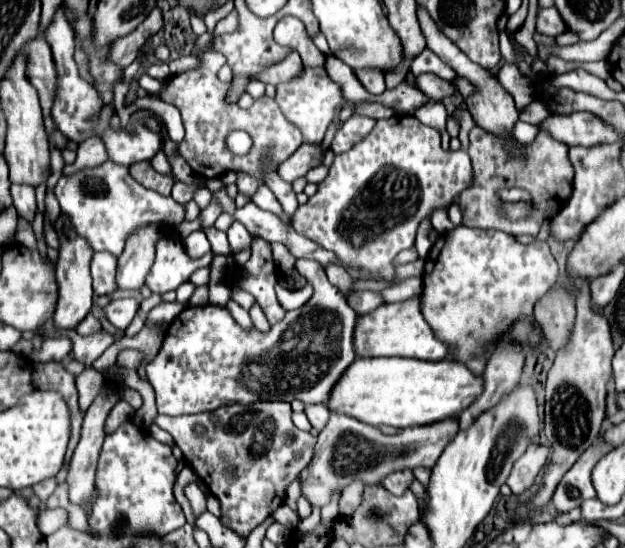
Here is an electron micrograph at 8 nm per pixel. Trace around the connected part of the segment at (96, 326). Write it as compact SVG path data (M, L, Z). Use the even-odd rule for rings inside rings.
M92 313L76 327L76 333L78 335L94 335L96 331L102 331L102 323Z

